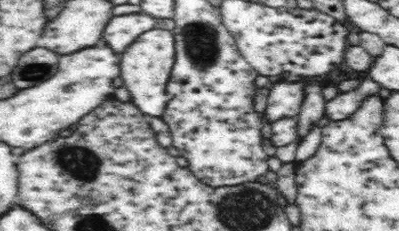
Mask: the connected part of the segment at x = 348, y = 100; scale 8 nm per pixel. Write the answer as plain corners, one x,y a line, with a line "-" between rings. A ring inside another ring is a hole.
370,78
361,81
358,88
347,92
340,92
334,99
327,101
325,113
330,120
340,121
352,117
362,103
372,97
378,95
381,87
377,83
372,83

